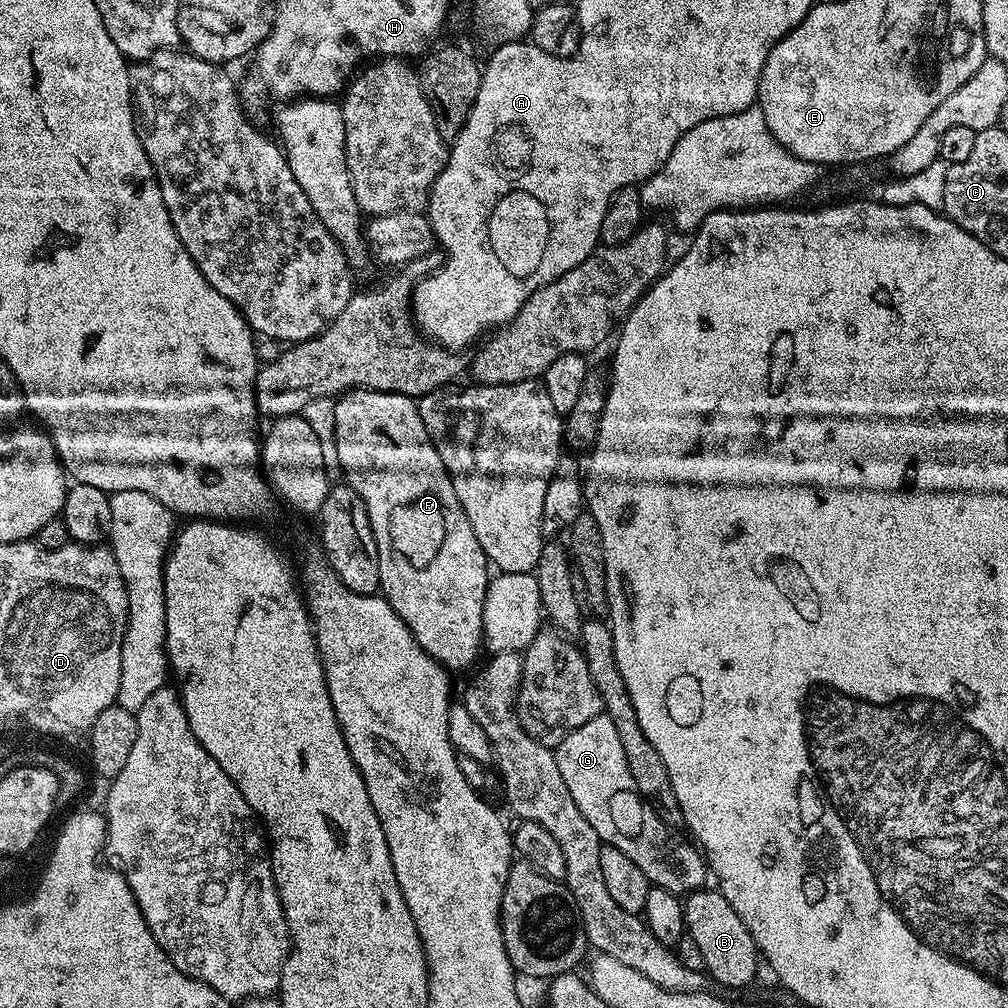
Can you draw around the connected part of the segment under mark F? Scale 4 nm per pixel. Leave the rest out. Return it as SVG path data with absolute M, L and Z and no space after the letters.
M353 388L341 395L336 400L334 410L334 426L336 435L334 443L334 460L344 467L347 484L362 498L366 506L366 514L370 518L370 530L374 534L374 542L378 546L378 574L380 575L379 595L383 596L386 602L406 622L410 634L426 650L430 658L434 658L439 664L449 670L455 668L468 668L476 660L480 648L482 652L482 641L484 638L484 603L488 593L488 581L490 579L490 565L482 546L478 546L478 538L474 538L474 529L470 526L470 518L466 518L466 510L462 510L462 502L458 502L458 494L454 494L454 486L450 482L450 474L446 466L442 466L442 458L434 446L434 442L428 433L428 427L422 422L417 401L410 396L394 394L393 392L375 392L369 388Z

